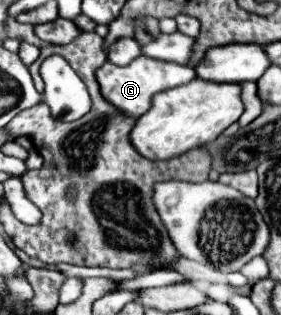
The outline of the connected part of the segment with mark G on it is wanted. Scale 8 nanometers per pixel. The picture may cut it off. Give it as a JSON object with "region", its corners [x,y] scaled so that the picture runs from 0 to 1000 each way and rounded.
{"region":[[[495,175],[473,200],[445,206],[445,213],[416,213],[388,194],[367,200],[359,219],[338,225],[345,238],[345,263],[359,276],[359,302],[402,333],[416,340],[438,365],[466,371],[466,378],[488,378],[502,371],[516,352],[530,352],[530,333],[537,333],[537,308],[566,289],[587,289],[587,283],[609,283],[609,276],[630,276],[630,270],[658,270],[673,263],[687,244],[694,244],[694,225],[687,213],[673,206],[630,206],[630,200],[601,200],[601,194],[566,194],[566,187],[544,187],[544,181],[516,181],[516,175]]]}

